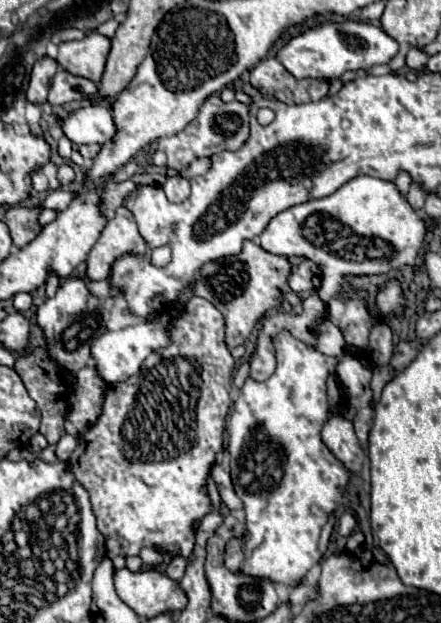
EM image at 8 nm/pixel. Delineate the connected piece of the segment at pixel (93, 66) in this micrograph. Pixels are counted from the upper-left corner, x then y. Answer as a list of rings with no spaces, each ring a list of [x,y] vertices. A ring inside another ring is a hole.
[[[91,31],[81,41],[61,43],[57,61],[65,71],[87,77],[93,83],[99,83],[105,73],[109,49],[111,39],[97,31]]]

